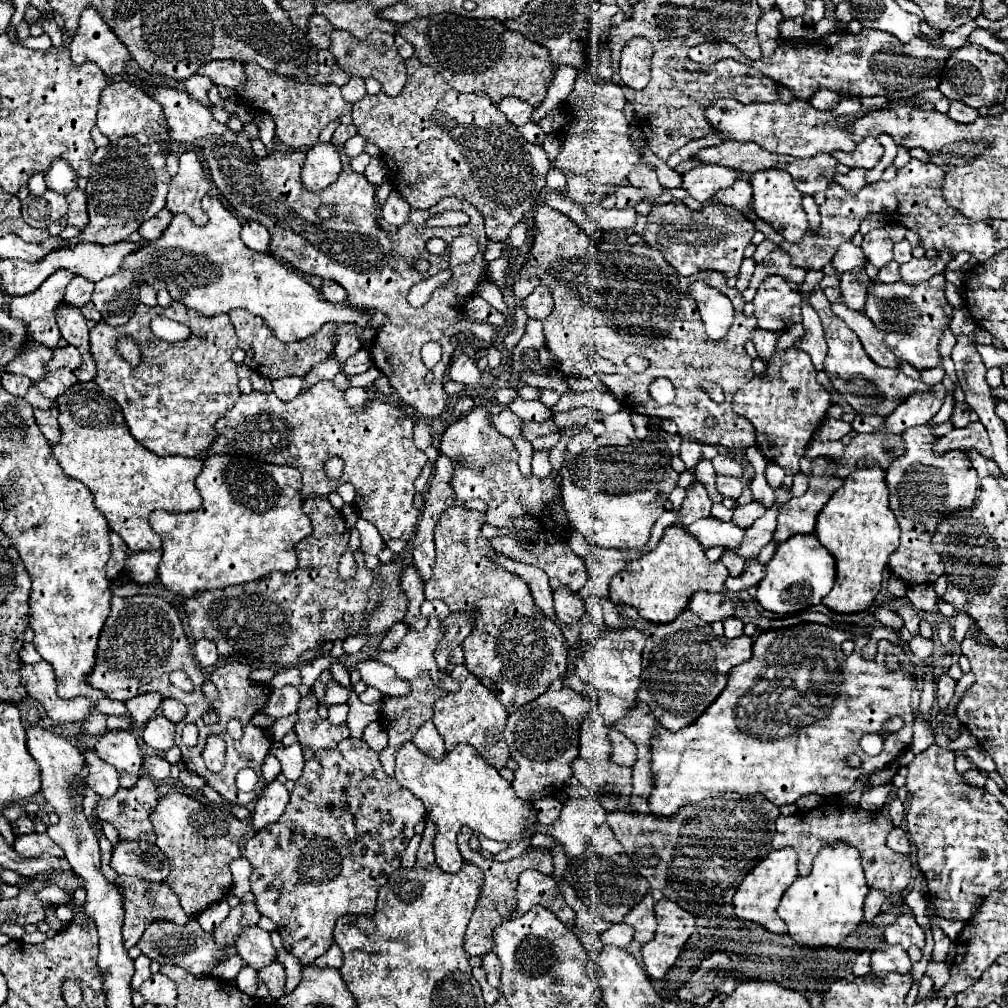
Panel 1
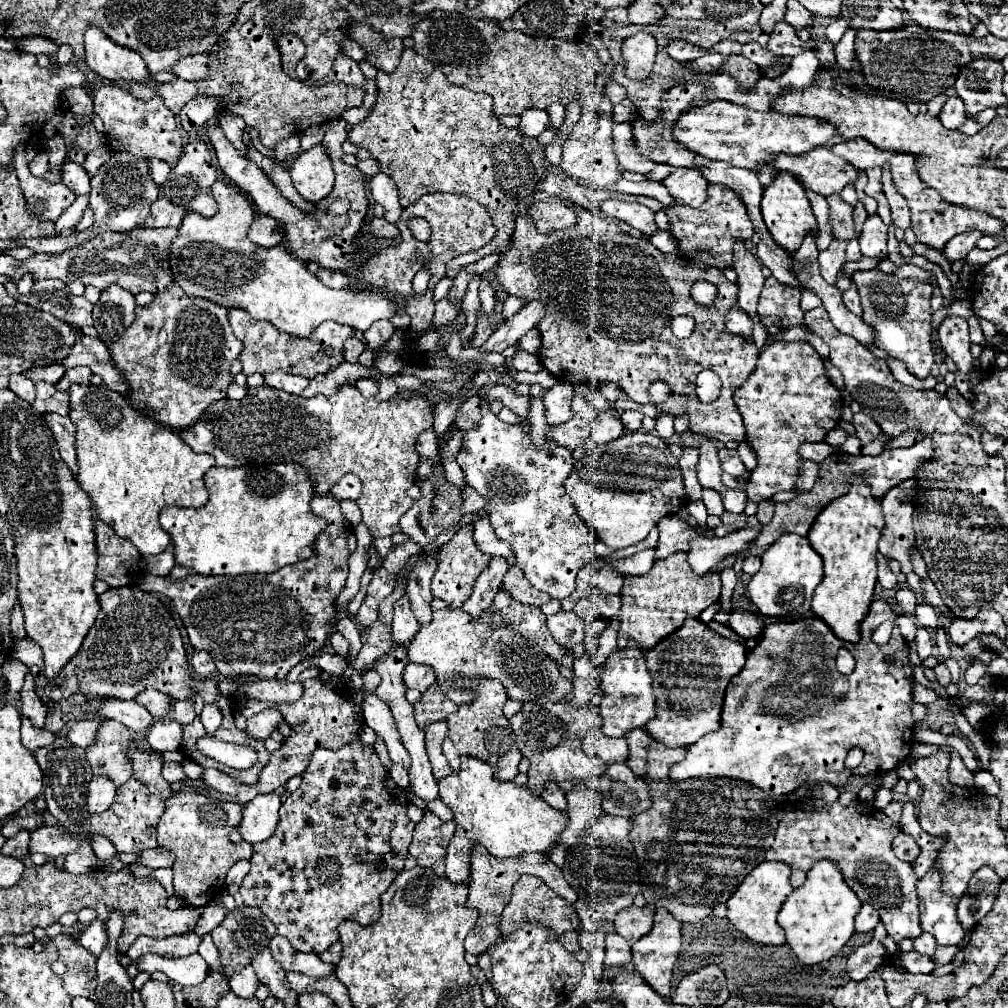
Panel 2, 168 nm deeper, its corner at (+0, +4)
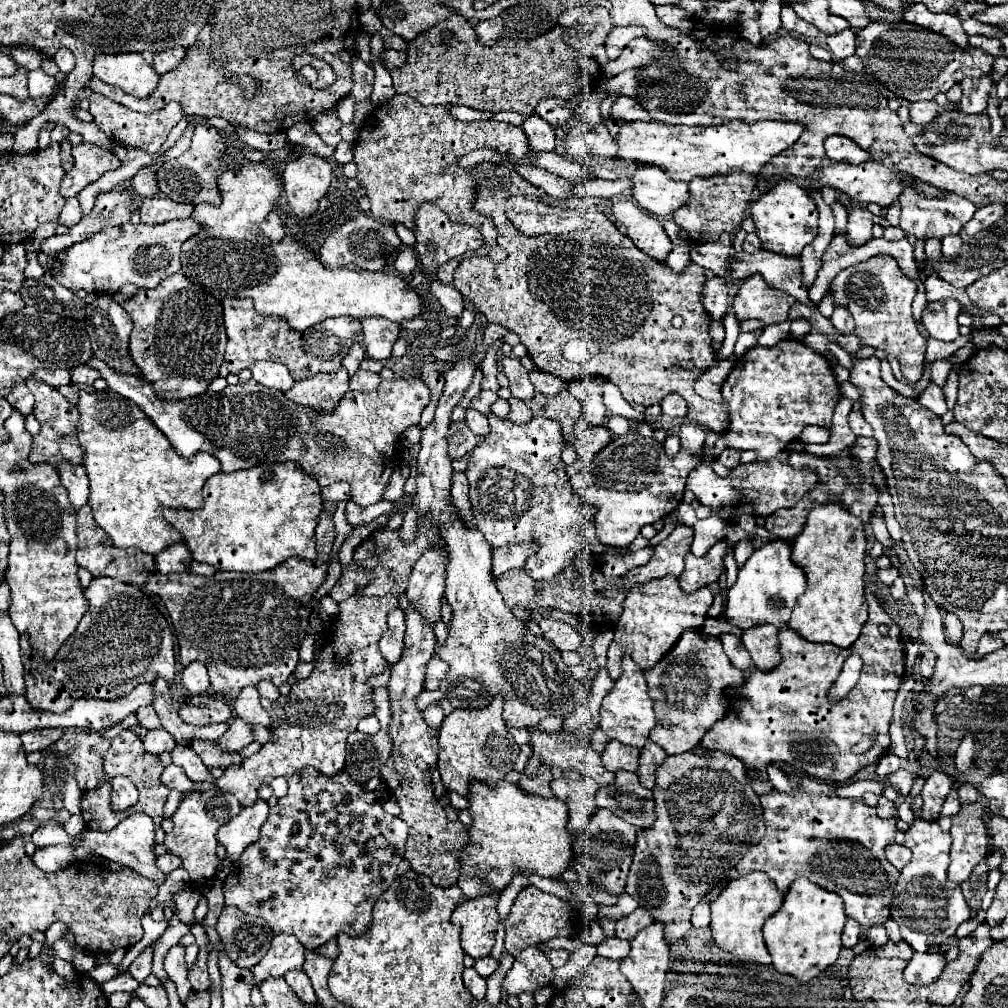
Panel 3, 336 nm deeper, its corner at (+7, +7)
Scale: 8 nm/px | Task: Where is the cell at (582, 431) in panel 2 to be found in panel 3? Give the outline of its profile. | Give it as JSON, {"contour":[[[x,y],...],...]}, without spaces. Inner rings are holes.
{"contour":[[[579,418],[575,422],[573,448],[579,454],[579,460],[583,460],[583,462],[591,462],[595,458],[595,454],[601,448],[605,448],[605,442],[609,442],[611,438],[615,438],[615,436],[605,426],[593,426],[585,418]]]}

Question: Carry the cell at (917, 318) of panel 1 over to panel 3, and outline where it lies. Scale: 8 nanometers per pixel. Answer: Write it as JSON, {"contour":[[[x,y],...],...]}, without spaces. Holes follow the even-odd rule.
{"contour":[[[873,256],[865,262],[849,266],[841,270],[831,282],[833,306],[847,308],[855,320],[855,334],[863,346],[871,346],[875,350],[885,350],[887,354],[895,354],[901,372],[909,382],[917,382],[923,374],[923,358],[927,350],[927,340],[919,334],[913,314],[911,302],[917,294],[917,284],[901,274],[895,258],[891,256]]]}

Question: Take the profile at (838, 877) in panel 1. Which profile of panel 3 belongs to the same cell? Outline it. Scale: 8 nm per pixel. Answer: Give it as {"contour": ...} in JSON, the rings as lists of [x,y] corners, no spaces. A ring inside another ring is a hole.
{"contour":[[[797,878],[785,894],[783,906],[763,924],[763,936],[773,968],[781,974],[795,976],[801,984],[819,976],[823,970],[833,966],[839,956],[845,920],[843,900],[837,894],[825,892],[807,878]]]}

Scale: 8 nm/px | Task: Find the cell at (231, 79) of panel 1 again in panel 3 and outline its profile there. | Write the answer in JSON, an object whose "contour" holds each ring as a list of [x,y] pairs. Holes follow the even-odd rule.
{"contour":[[[169,48],[153,56],[153,68],[157,74],[165,74],[171,68],[175,68],[183,60],[183,56],[185,56],[185,48]]]}

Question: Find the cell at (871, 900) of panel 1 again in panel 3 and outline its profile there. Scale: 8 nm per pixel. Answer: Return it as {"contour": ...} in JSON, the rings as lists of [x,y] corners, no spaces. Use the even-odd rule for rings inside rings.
{"contour":[[[849,918],[849,920],[845,922],[845,930],[843,930],[843,936],[841,936],[843,946],[845,946],[845,948],[853,948],[853,946],[859,942],[859,936],[861,936],[861,924],[859,924],[857,920]]]}

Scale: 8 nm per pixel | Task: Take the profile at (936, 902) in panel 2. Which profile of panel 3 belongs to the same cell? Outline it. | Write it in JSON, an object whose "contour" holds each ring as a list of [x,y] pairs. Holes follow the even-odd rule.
{"contour":[[[917,820],[905,832],[905,846],[913,852],[911,862],[901,870],[895,894],[891,900],[891,920],[895,920],[901,928],[901,936],[911,944],[915,952],[927,952],[933,944],[943,944],[945,938],[953,936],[957,926],[971,918],[971,908],[967,906],[959,884],[949,882],[947,866],[949,866],[949,848],[951,836],[943,832],[937,820]]]}

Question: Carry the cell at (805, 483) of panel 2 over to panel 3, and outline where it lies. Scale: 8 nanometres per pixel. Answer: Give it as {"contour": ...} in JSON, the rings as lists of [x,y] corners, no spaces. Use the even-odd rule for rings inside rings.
{"contour":[[[781,454],[769,460],[755,460],[753,464],[741,464],[737,470],[731,470],[729,476],[721,478],[713,472],[711,466],[699,464],[689,476],[687,476],[687,488],[695,494],[695,498],[703,504],[713,508],[713,516],[719,516],[727,524],[735,524],[741,514],[753,514],[753,516],[771,516],[773,512],[781,508],[793,508],[801,500],[801,496],[813,488],[817,488],[819,476],[817,472],[805,468],[795,470],[787,464],[785,456]]]}

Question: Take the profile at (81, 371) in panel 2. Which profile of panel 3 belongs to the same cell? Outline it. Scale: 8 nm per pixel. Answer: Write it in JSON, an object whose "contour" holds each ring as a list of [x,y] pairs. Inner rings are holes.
{"contour":[[[87,364],[77,366],[77,368],[73,368],[73,372],[71,372],[71,380],[73,380],[75,384],[81,384],[81,386],[91,386],[97,378],[99,378],[99,372],[97,372],[95,368],[87,366]]]}

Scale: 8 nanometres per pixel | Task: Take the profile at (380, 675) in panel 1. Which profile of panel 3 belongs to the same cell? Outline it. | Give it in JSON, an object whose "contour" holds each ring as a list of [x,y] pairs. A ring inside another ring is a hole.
{"contour":[[[433,656],[433,660],[429,660],[427,664],[427,676],[425,676],[425,690],[439,690],[439,682],[445,678],[445,672],[449,670],[449,666]]]}

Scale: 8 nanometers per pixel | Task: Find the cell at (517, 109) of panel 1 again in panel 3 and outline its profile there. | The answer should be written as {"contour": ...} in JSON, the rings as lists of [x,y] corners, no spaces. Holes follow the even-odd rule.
{"contour":[[[531,114],[527,118],[527,122],[523,124],[523,132],[529,138],[529,146],[535,152],[553,152],[555,150],[555,130],[551,128],[551,124],[547,124],[543,118],[539,118],[537,114]]]}

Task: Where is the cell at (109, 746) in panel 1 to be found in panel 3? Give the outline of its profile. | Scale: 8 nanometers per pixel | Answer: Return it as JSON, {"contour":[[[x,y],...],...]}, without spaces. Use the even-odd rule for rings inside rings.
{"contour":[[[67,732],[59,744],[47,748],[47,752],[65,754],[75,766],[75,780],[81,790],[91,790],[97,784],[105,782],[103,756],[109,748],[109,740],[101,732]]]}

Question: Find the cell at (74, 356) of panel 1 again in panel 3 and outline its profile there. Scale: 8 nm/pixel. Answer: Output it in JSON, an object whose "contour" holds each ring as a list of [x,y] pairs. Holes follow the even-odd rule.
{"contour":[[[95,356],[89,360],[89,366],[97,368],[97,370],[101,372],[101,378],[109,384],[111,390],[119,392],[123,398],[133,400],[133,402],[153,420],[153,424],[167,436],[167,440],[171,442],[171,446],[173,446],[181,456],[187,458],[187,456],[193,456],[193,454],[197,454],[197,452],[209,452],[209,454],[213,454],[213,456],[219,458],[223,472],[235,472],[235,470],[245,470],[245,468],[253,468],[253,466],[259,466],[259,464],[273,464],[273,462],[289,462],[289,460],[291,460],[291,462],[297,462],[307,474],[315,476],[317,482],[319,482],[321,486],[329,486],[329,484],[339,482],[339,480],[349,482],[349,486],[351,486],[350,499],[355,502],[355,504],[363,506],[363,508],[365,508],[365,506],[371,506],[371,504],[375,504],[375,502],[381,500],[383,490],[387,488],[393,470],[399,466],[399,452],[397,452],[397,450],[401,450],[401,448],[399,448],[399,440],[401,440],[401,436],[403,436],[403,430],[405,430],[407,426],[411,426],[411,424],[419,424],[421,412],[423,412],[423,408],[425,408],[425,406],[429,404],[429,400],[431,400],[429,388],[427,388],[419,378],[389,378],[389,380],[381,380],[381,384],[377,386],[377,390],[373,390],[373,392],[369,392],[369,394],[347,392],[347,394],[343,396],[343,400],[337,404],[337,408],[335,408],[333,412],[329,412],[329,414],[321,414],[321,412],[313,412],[313,410],[307,412],[303,406],[297,406],[295,402],[287,400],[283,392],[277,392],[277,390],[273,390],[273,388],[265,388],[265,386],[257,384],[255,380],[249,380],[249,382],[245,382],[245,384],[239,382],[239,384],[235,384],[235,386],[227,386],[225,390],[221,390],[221,392],[217,392],[217,394],[213,394],[213,392],[203,392],[201,396],[191,396],[189,400],[161,400],[161,398],[153,392],[153,386],[151,386],[149,382],[145,382],[145,380],[141,380],[141,378],[135,378],[135,376],[123,376],[123,374],[119,374],[117,370],[109,368],[105,362],[97,360]]]}

